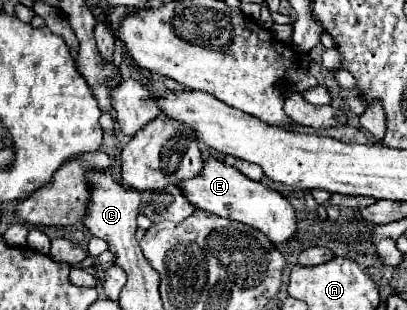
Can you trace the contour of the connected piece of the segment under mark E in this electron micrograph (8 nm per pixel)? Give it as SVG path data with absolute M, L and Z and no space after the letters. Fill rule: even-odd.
M214 158L204 162L204 168L198 176L194 176L188 182L180 184L182 192L188 196L188 200L206 212L212 212L222 218L230 218L242 224L248 224L256 230L260 230L274 246L286 244L296 238L296 210L290 204L288 198L284 198L280 192L268 188L262 182L250 182L242 172L238 172L234 166L226 166Z

